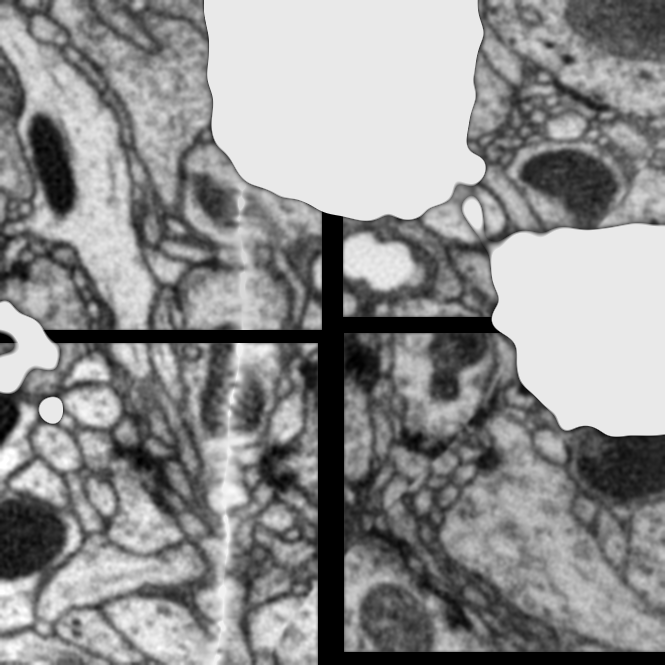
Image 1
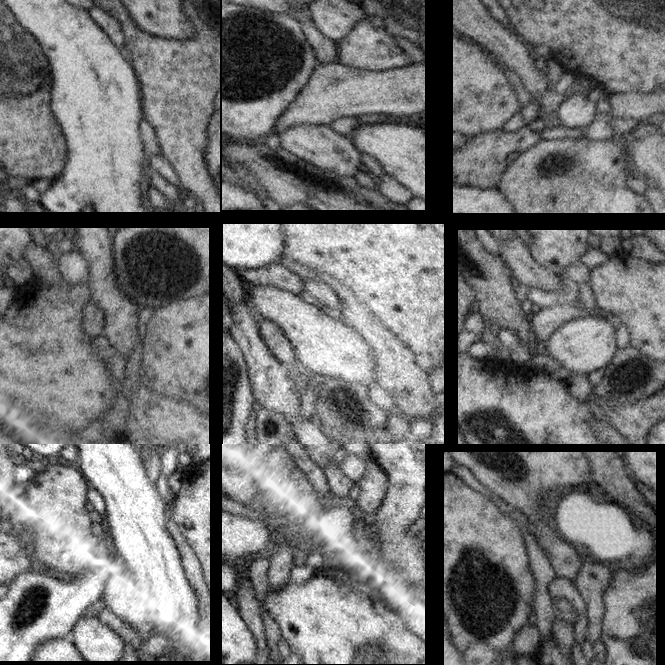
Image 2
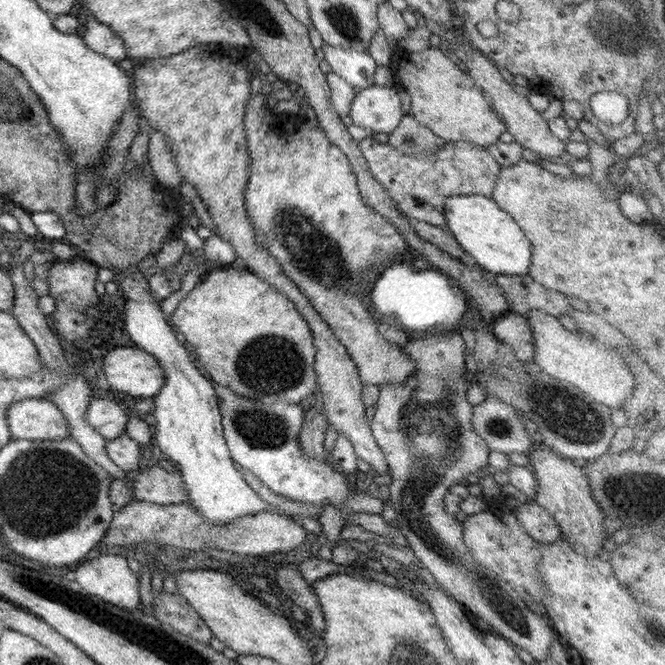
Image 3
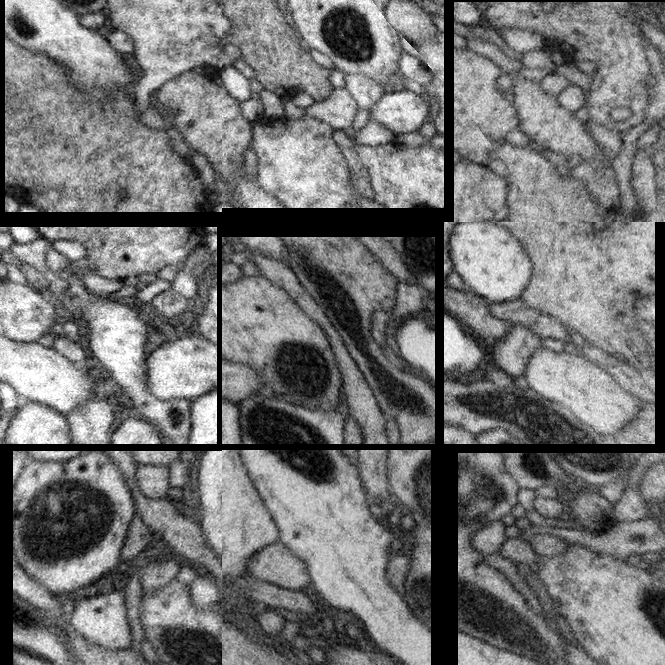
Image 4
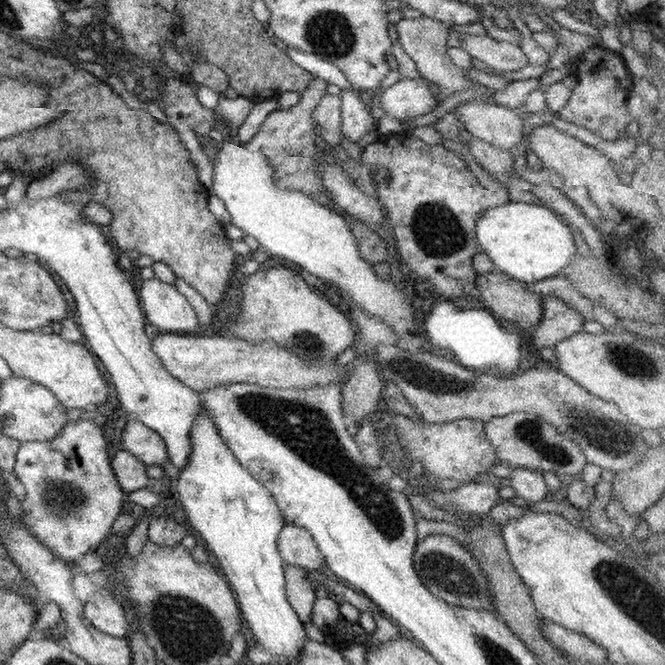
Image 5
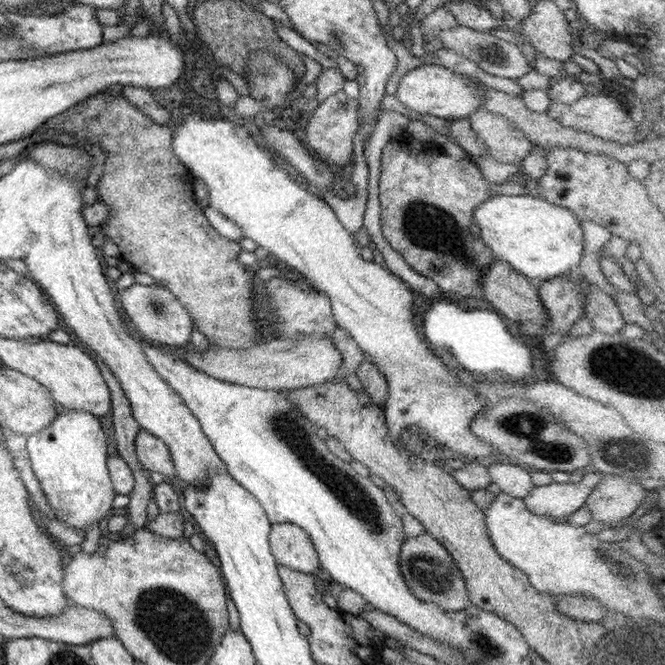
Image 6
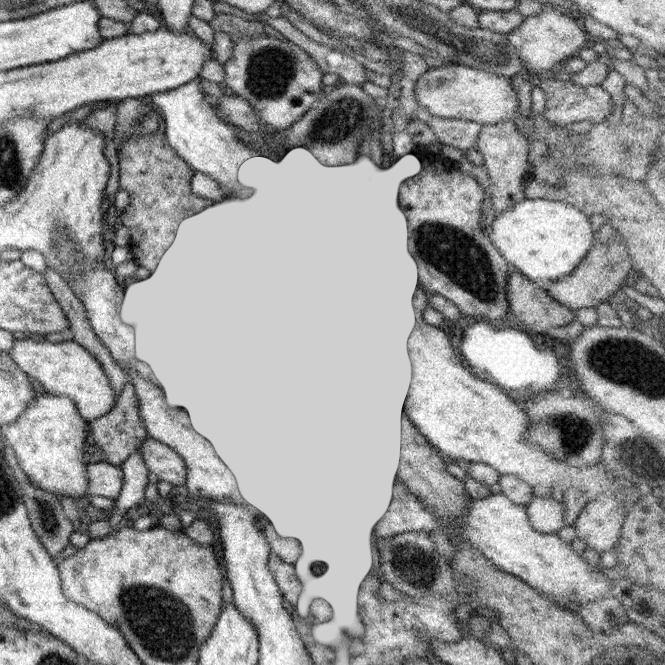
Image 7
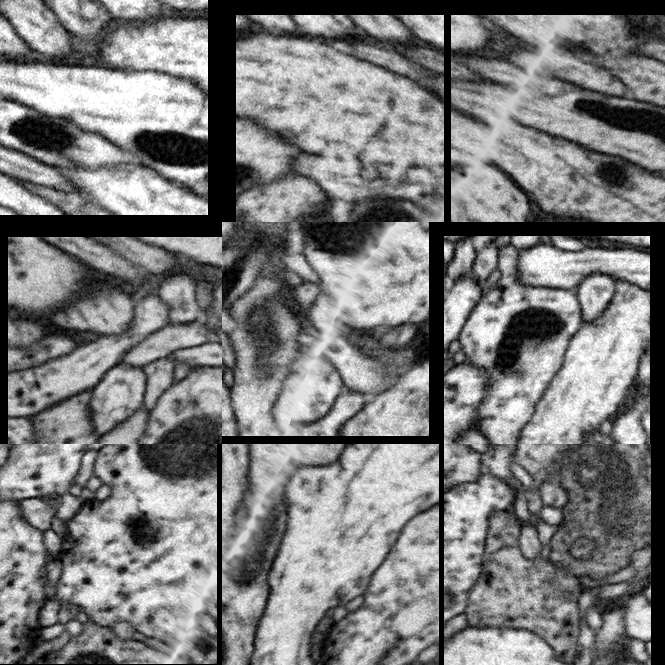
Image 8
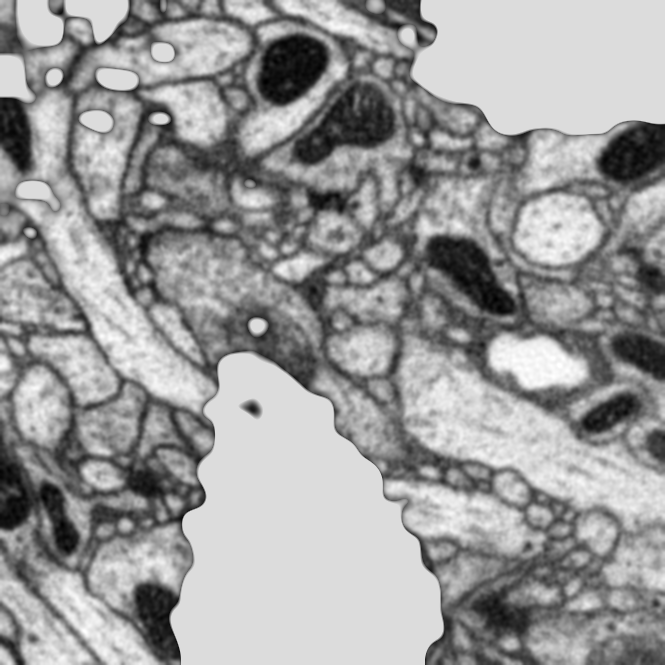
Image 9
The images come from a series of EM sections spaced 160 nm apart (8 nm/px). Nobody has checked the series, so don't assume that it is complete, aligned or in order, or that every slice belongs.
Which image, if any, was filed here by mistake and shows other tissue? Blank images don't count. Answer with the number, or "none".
8

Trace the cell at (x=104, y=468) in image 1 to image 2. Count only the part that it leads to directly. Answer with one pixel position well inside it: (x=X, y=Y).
(x=367, y=47)

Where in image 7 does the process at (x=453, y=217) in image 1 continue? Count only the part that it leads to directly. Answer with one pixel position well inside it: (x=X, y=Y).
(x=543, y=240)

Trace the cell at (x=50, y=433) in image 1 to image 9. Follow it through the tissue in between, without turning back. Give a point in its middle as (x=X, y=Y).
(x=182, y=467)

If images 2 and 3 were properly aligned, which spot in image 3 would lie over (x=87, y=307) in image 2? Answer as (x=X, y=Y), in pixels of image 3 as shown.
(x=547, y=522)

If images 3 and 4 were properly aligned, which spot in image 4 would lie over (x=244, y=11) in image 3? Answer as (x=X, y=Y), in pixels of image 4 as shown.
(x=237, y=26)

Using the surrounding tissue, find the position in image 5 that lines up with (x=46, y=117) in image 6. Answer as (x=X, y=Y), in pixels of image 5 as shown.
(x=56, y=123)

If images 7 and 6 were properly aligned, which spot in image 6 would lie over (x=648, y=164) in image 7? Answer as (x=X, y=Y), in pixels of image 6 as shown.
(x=649, y=168)

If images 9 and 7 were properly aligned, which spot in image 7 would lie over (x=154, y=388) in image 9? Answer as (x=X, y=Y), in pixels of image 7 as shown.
(x=156, y=391)

